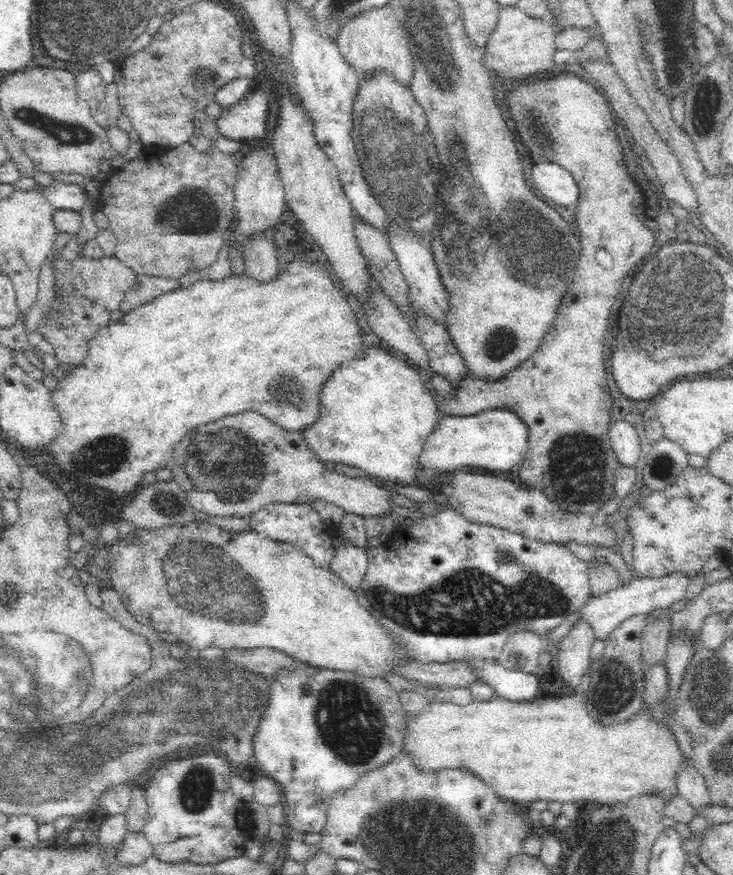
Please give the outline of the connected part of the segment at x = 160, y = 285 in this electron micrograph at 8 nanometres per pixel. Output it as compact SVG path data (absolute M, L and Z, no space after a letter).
M136 273L135 284L125 293L119 309L126 313L132 308L146 304L157 296L171 292L179 287L181 287L181 284L178 279Z

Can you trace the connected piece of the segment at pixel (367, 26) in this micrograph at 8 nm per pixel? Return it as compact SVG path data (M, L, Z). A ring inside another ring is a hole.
M389 5L360 14L356 20L348 23L341 30L336 45L344 63L350 66L360 80L365 81L376 75L386 75L408 90L411 87L415 71L413 55L405 32L401 29Z

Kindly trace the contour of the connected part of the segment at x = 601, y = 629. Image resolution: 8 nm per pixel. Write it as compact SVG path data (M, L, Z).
M680 573L660 578L634 576L631 581L626 583L621 582L618 588L587 600L580 610L581 616L585 616L592 623L597 638L605 641L613 630L616 630L629 618L645 616L650 610L654 610L654 608L671 606L677 600L682 599L685 596L688 582L689 579L686 579Z

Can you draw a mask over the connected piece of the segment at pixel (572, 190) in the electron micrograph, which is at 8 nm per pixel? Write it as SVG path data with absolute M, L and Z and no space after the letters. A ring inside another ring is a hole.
M555 162L536 164L530 176L530 184L544 198L550 198L562 206L577 206L581 190L573 174L556 166Z

